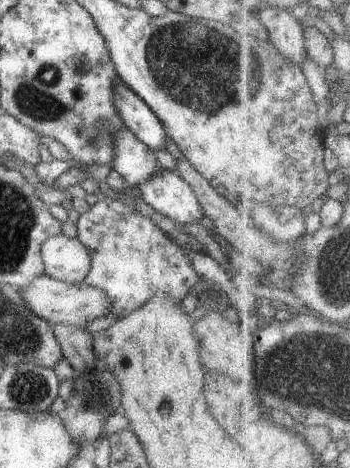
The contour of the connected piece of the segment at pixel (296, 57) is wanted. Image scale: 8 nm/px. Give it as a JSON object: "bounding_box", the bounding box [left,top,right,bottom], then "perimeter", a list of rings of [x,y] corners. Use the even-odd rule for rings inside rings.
{"bounding_box":[258,6,308,64],"perimeter":[[[267,6],[258,10],[258,17],[270,32],[270,41],[290,58],[294,64],[308,60],[306,47],[306,28],[298,18],[295,10]]]}

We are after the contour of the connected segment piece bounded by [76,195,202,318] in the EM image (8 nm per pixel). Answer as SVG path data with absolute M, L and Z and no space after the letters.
M101 195L98 202L83 214L78 222L78 240L90 250L90 272L84 284L104 290L112 300L109 312L123 318L141 308L158 292L170 294L181 304L190 291L198 288L200 274L196 274L186 249L178 246L150 218L142 215L122 200Z

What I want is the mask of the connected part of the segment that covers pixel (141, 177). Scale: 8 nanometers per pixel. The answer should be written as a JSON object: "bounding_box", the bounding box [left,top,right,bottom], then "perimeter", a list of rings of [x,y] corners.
{"bounding_box":[111,127,162,186],"perimeter":[[[123,127],[113,134],[114,159],[111,168],[132,186],[146,182],[162,168],[153,151],[129,129]]]}

